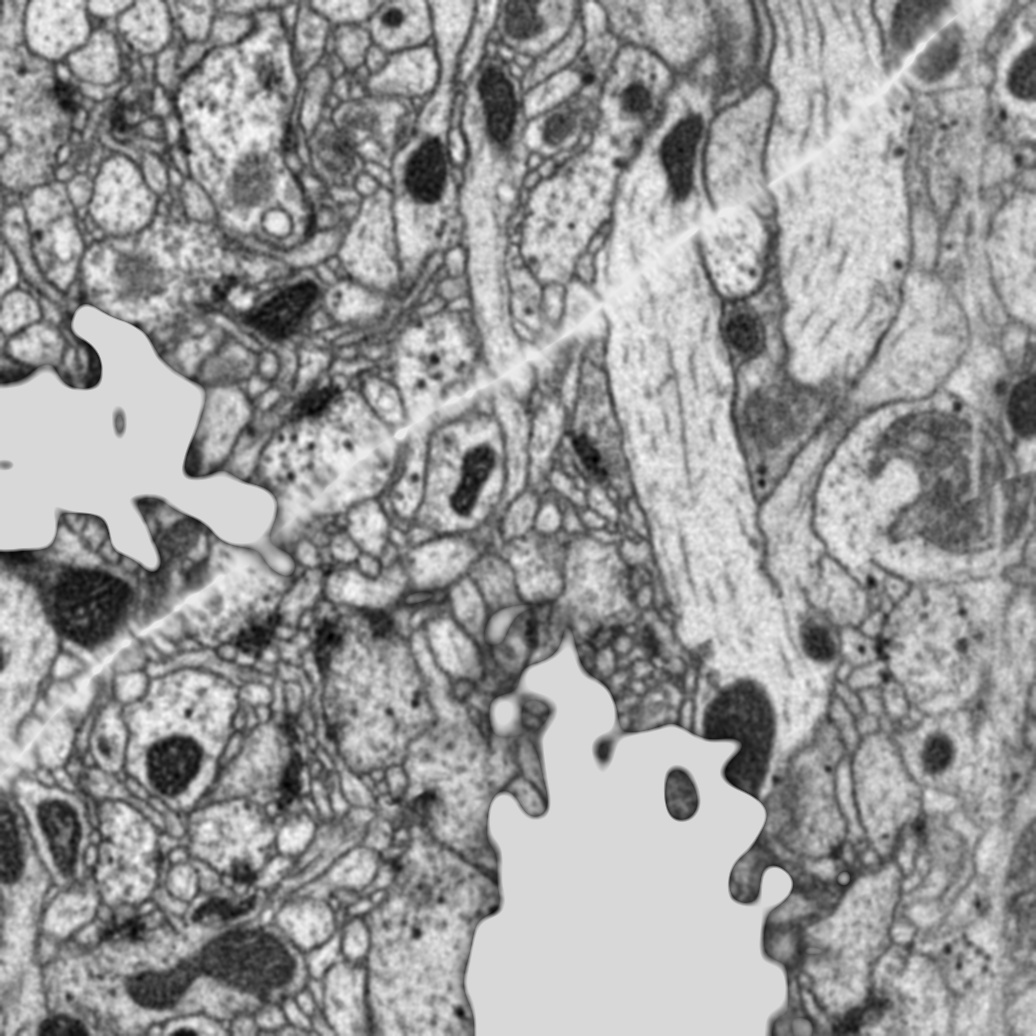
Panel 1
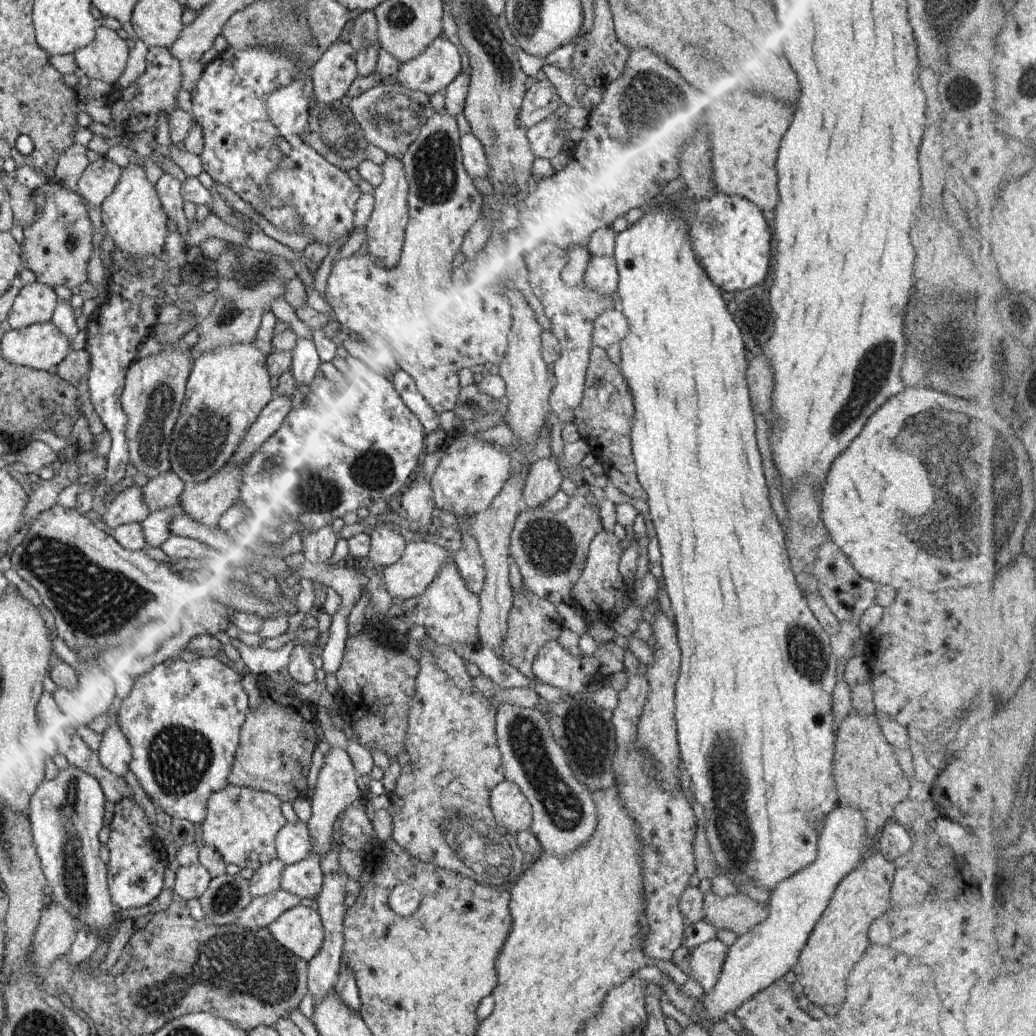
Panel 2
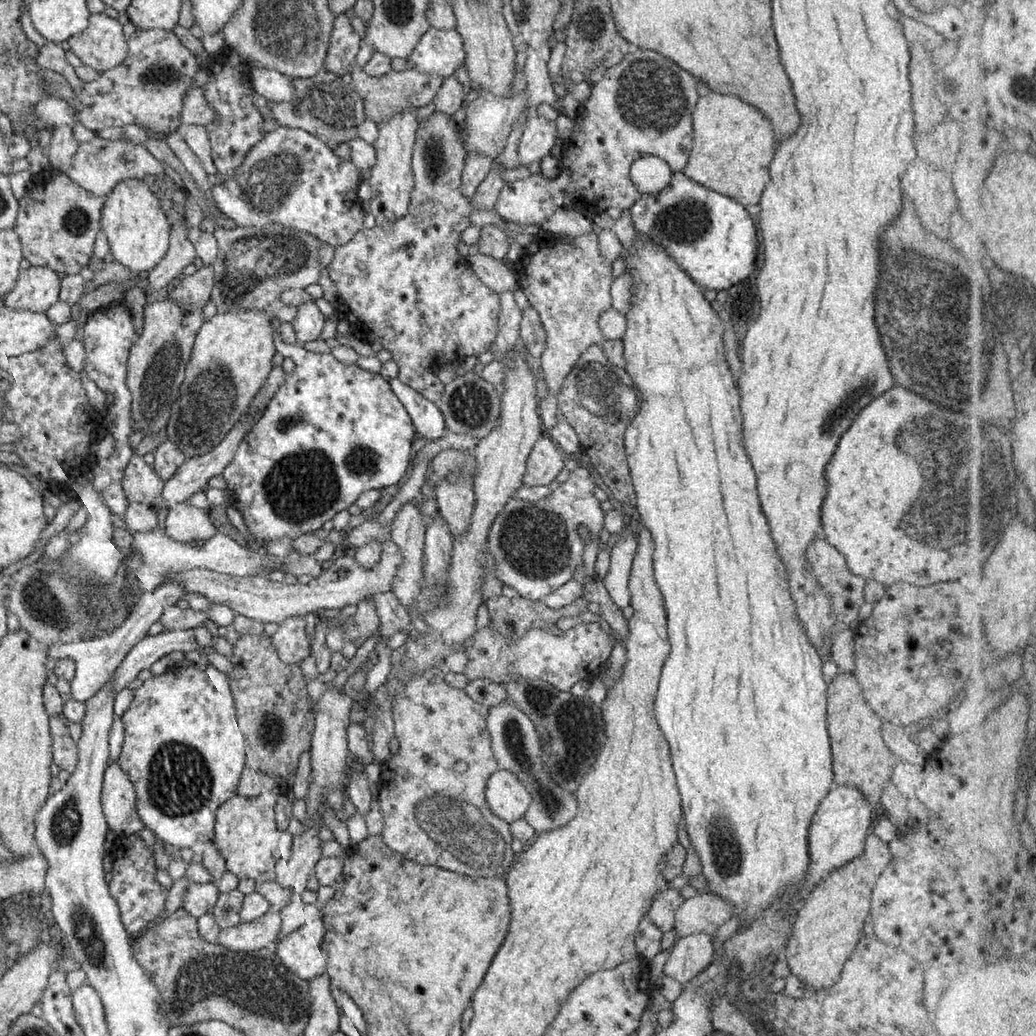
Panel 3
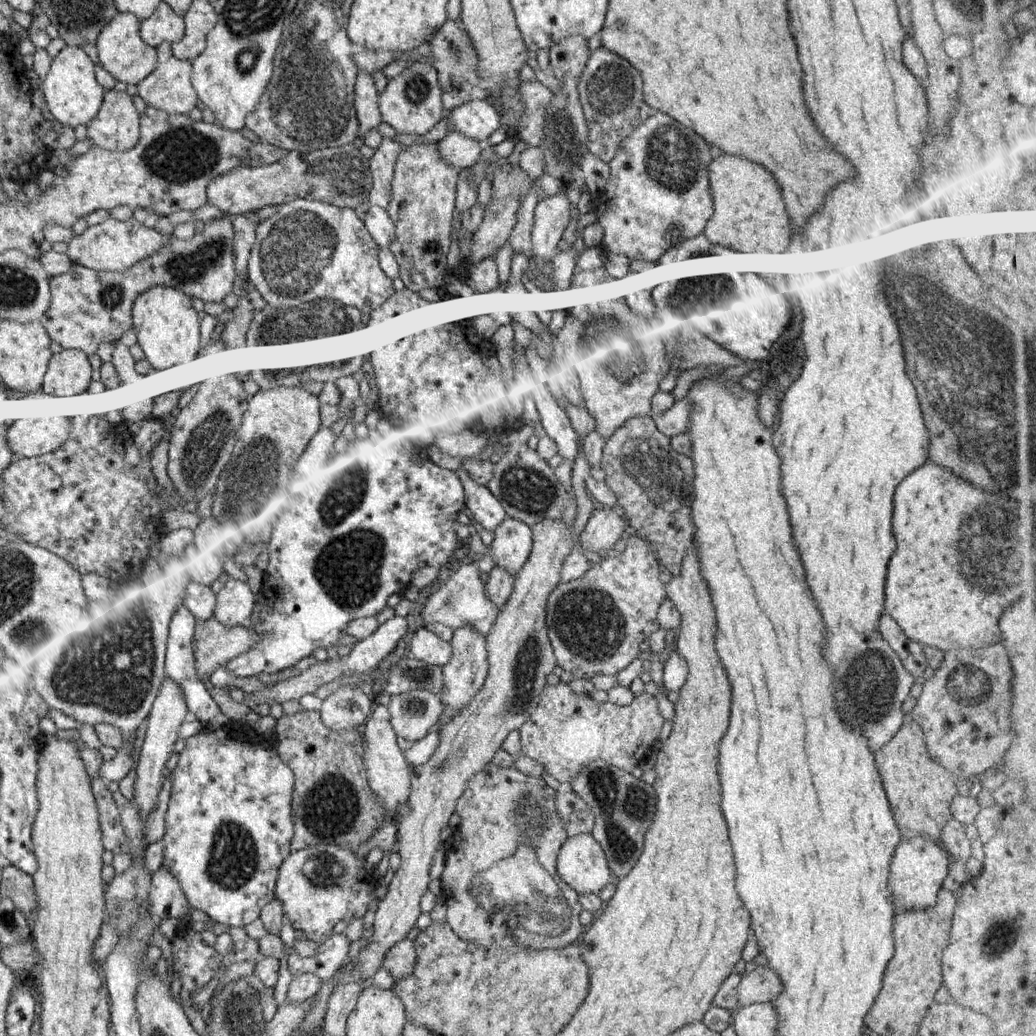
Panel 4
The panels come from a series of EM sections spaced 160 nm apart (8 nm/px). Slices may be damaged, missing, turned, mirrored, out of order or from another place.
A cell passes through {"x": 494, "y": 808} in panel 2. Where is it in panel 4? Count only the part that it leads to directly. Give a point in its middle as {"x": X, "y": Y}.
{"x": 581, "y": 865}

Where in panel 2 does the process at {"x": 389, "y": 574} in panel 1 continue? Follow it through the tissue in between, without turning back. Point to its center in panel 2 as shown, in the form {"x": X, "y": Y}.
{"x": 349, "y": 583}

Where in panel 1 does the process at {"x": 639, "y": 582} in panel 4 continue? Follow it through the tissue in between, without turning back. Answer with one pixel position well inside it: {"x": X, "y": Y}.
{"x": 534, "y": 560}

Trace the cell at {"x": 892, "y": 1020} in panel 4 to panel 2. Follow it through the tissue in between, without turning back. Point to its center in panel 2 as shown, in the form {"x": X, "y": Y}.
{"x": 839, "y": 940}

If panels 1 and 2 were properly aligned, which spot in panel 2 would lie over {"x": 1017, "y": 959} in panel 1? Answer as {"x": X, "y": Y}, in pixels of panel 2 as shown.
{"x": 1005, "y": 965}

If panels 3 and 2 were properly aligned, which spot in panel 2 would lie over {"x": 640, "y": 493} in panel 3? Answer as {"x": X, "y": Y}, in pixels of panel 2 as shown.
{"x": 650, "y": 498}

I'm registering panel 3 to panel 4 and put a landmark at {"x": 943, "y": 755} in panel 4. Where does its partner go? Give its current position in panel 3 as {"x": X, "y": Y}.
{"x": 883, "y": 694}

